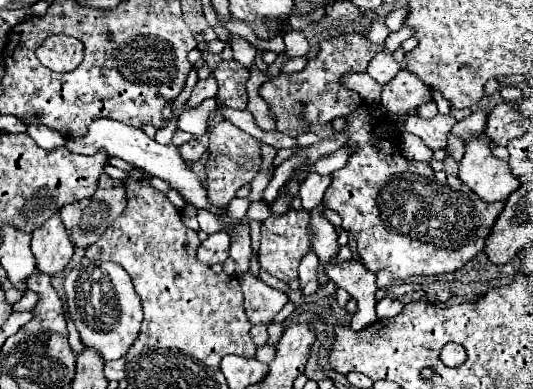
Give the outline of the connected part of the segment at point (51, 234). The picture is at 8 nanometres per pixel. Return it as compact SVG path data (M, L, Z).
M59 212L53 214L53 218L49 218L39 230L33 230L33 240L31 240L31 250L33 250L33 256L37 258L37 268L45 274L55 274L55 272L61 272L67 262L71 260L73 256L73 242L69 240L69 232L63 228L63 222L59 218Z

